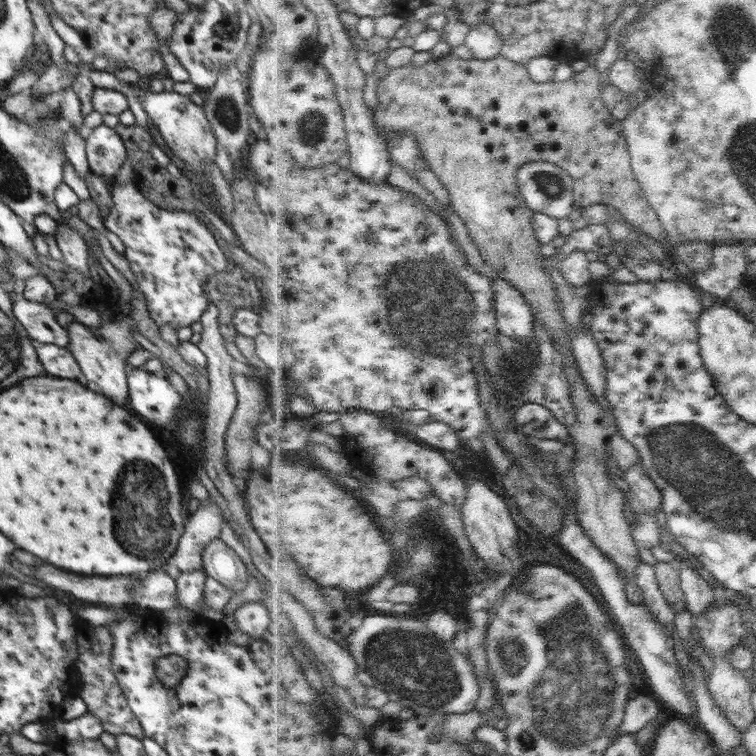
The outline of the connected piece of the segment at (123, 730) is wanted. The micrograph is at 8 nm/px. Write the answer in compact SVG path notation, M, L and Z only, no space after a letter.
M80 625L76 634L78 645L78 683L76 693L84 700L87 712L96 716L100 720L102 728L110 734L129 734L139 738L141 741L145 737L144 729L140 721L127 703L122 689L112 672L111 656L113 640L107 626L84 626Z

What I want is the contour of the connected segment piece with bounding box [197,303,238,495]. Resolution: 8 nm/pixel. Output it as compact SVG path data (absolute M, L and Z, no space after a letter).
M213 303L208 304L201 316L200 321L203 324L203 331L201 332L201 339L197 344L198 348L206 355L206 374L209 378L204 430L205 444L203 447L203 452L205 454L204 468L221 495L238 494L236 482L227 469L225 456L226 431L228 430L228 426L230 426L230 421L232 420L237 405L237 392L232 378L232 372L233 368L236 366L236 361L228 351L226 351L226 347L224 347L224 338L218 329L217 318L218 309L216 309Z

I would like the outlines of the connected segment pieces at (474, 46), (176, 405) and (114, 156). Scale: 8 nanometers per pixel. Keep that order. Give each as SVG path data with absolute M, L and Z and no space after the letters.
M478 24L473 26L467 44L475 59L494 60L499 58L500 52L505 46L505 41L494 25Z
M134 367L127 381L128 408L134 408L136 414L152 420L158 426L166 426L178 418L184 400L165 375Z
M104 123L86 131L85 152L91 172L109 179L118 174L127 157L120 135Z

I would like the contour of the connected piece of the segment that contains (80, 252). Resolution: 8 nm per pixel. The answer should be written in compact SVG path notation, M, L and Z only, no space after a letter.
M62 219L56 221L55 239L63 254L62 260L69 266L66 276L79 285L84 277L89 276L87 242L78 231L71 229Z

